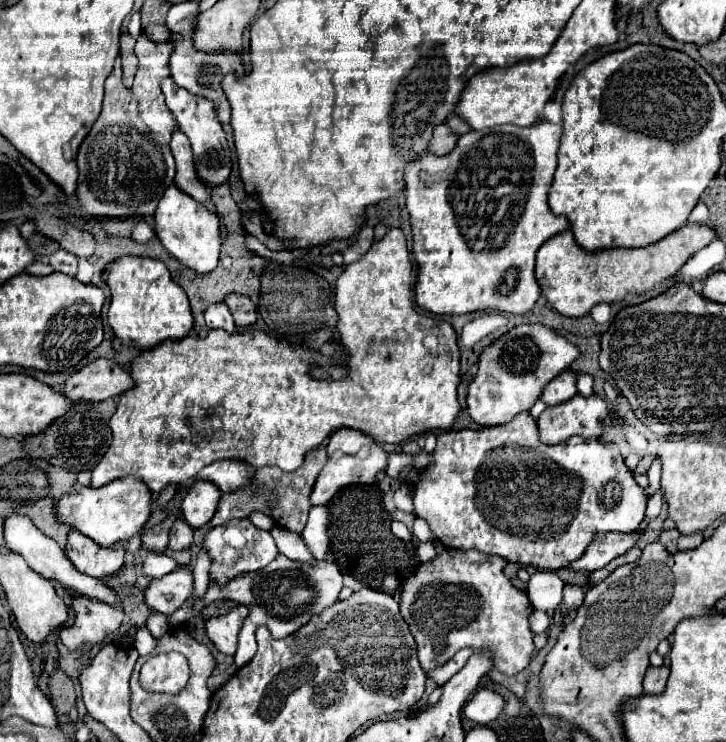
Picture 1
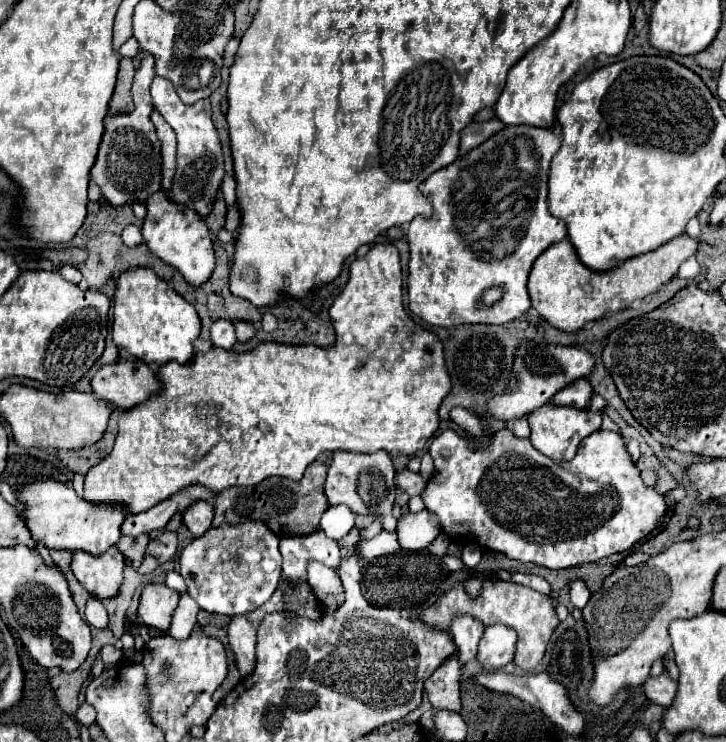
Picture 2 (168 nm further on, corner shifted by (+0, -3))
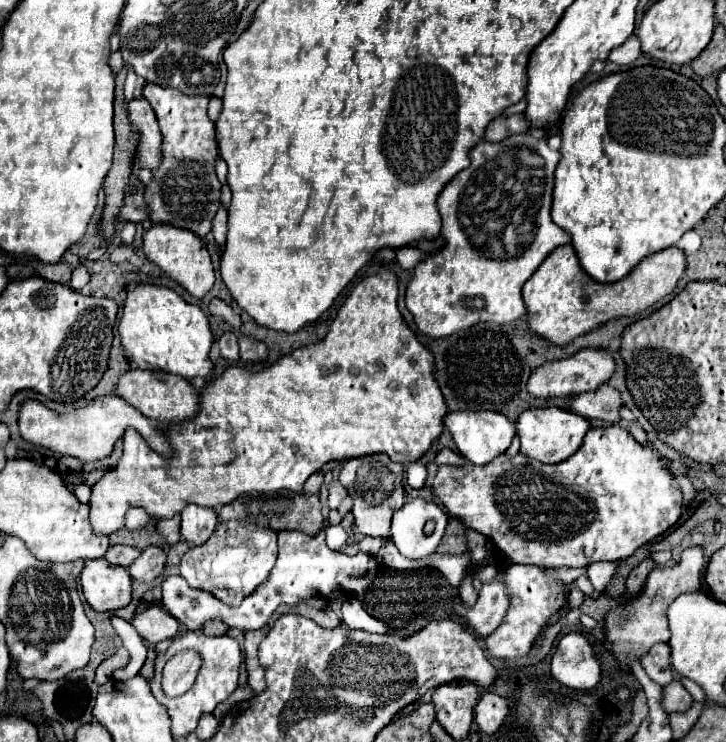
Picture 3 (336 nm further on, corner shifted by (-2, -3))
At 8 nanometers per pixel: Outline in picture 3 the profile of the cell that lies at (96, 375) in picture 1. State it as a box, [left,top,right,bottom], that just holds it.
[113,370,199,424]

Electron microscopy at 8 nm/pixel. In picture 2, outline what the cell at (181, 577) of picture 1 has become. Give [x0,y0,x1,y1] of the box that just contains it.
[137,584,179,632]

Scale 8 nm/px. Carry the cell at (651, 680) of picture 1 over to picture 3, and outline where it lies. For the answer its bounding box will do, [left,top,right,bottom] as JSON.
[661,680,693,712]

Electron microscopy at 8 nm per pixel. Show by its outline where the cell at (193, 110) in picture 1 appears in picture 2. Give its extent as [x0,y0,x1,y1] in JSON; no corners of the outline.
[151,76,225,218]

